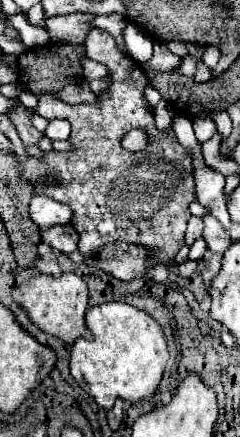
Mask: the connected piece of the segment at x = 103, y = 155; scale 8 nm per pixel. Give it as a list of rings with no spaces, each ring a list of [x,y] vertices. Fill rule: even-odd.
[[[93,28],[85,38],[85,52],[91,60],[107,66],[107,76],[111,80],[107,92],[97,96],[99,102],[71,106],[71,104],[63,104],[51,96],[41,96],[39,104],[35,108],[35,110],[43,110],[43,112],[49,110],[49,116],[67,118],[71,122],[73,132],[71,132],[69,142],[75,146],[75,150],[71,150],[71,152],[51,150],[51,152],[45,152],[43,160],[27,158],[27,162],[23,162],[19,166],[19,170],[25,174],[25,178],[31,184],[35,184],[41,174],[49,174],[57,182],[55,186],[51,186],[49,190],[43,190],[41,194],[51,196],[51,198],[67,204],[73,210],[73,226],[79,232],[79,250],[85,258],[89,258],[93,252],[97,252],[97,248],[101,248],[103,244],[135,242],[135,244],[149,246],[153,250],[153,260],[157,264],[169,264],[173,260],[173,256],[177,254],[177,250],[185,244],[185,226],[189,220],[189,204],[195,200],[191,156],[175,138],[173,128],[169,128],[167,132],[159,132],[155,128],[153,112],[145,104],[145,98],[143,98],[143,88],[147,84],[145,72],[143,72],[141,64],[137,64],[133,58],[129,58],[125,52],[119,50],[115,38],[109,32]],[[133,128],[141,128],[147,132],[147,138],[149,138],[147,152],[135,154],[135,152],[127,152],[121,146],[123,136]]]

